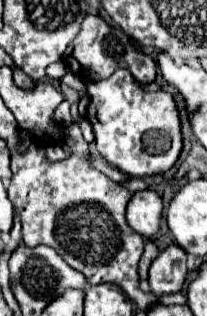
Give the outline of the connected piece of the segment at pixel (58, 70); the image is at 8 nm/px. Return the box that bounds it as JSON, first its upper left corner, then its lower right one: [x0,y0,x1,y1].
[46,61,68,81]

